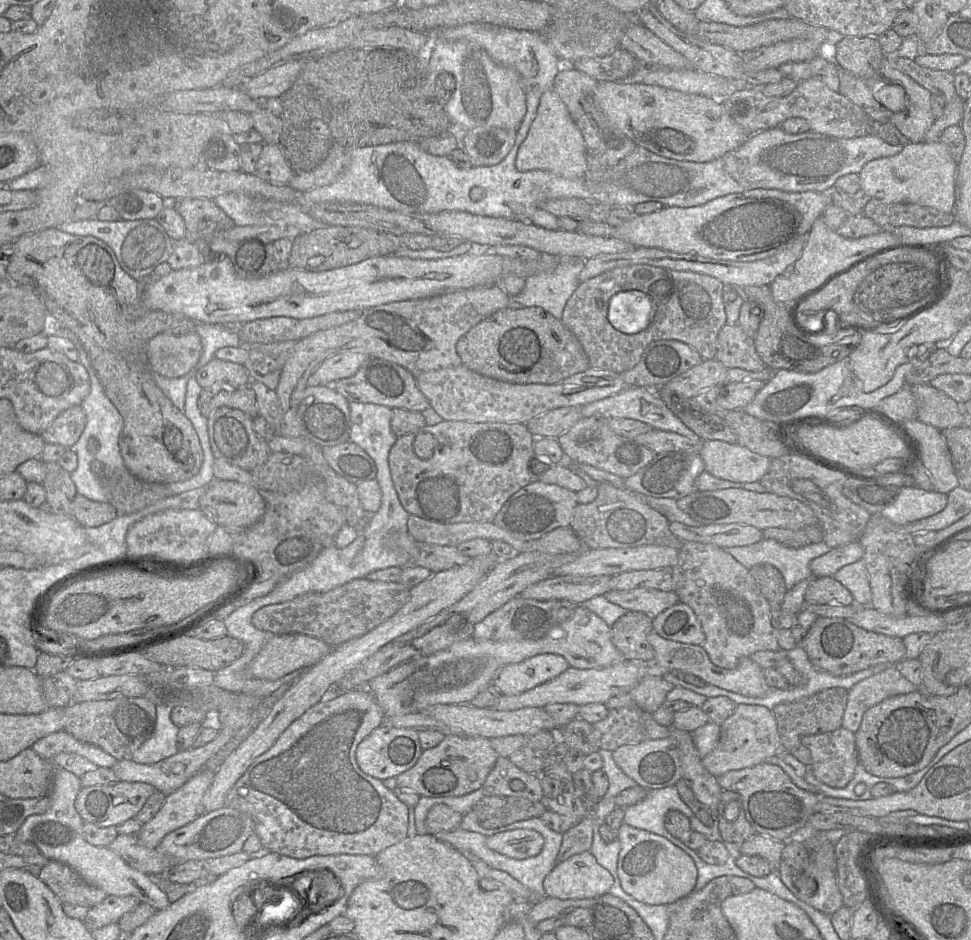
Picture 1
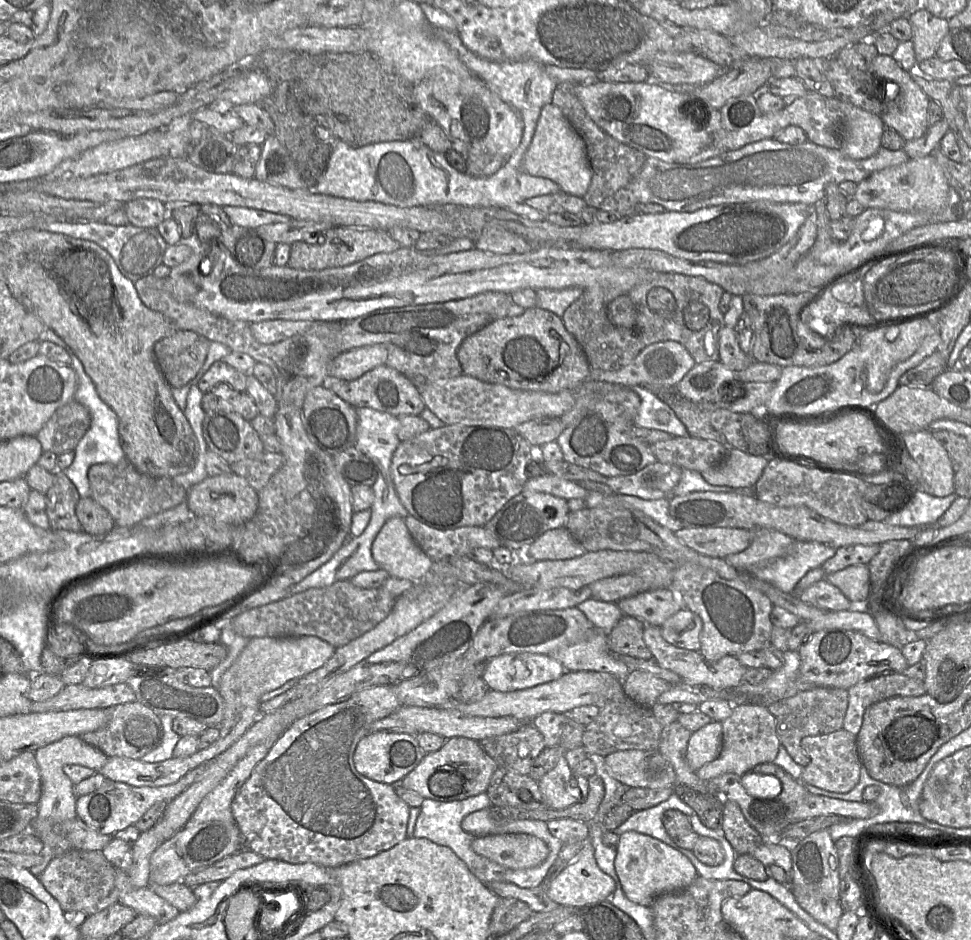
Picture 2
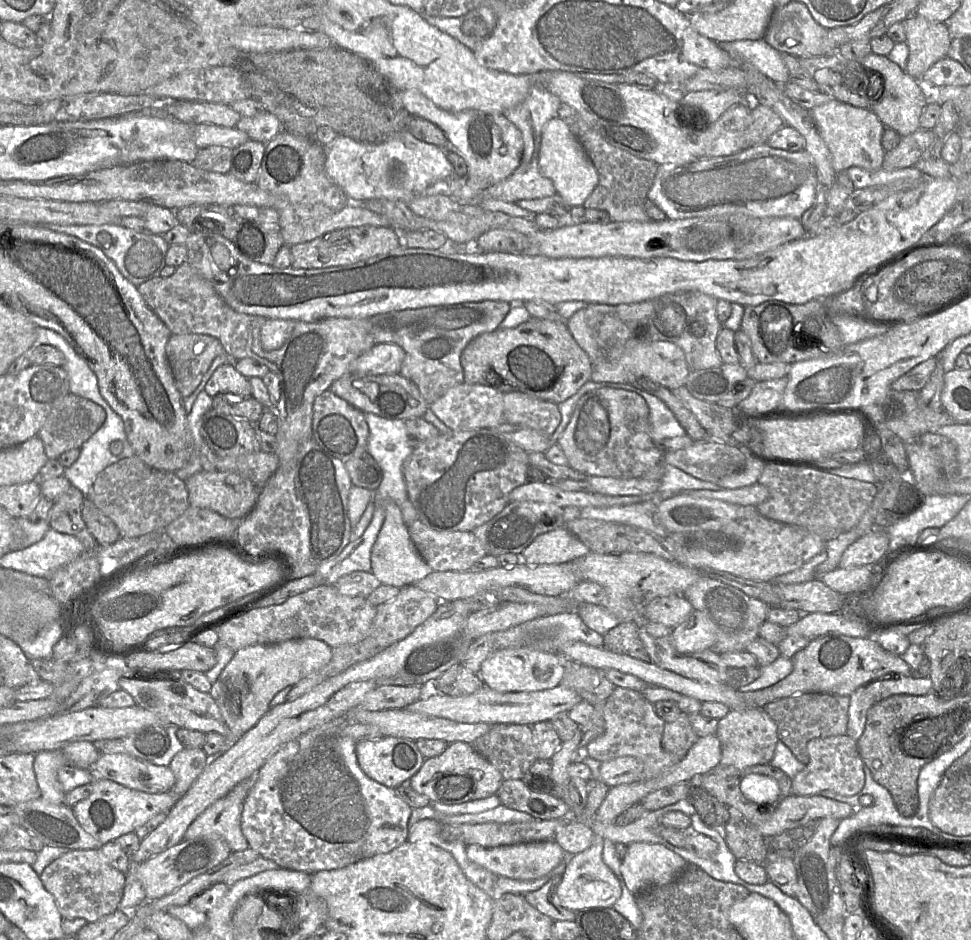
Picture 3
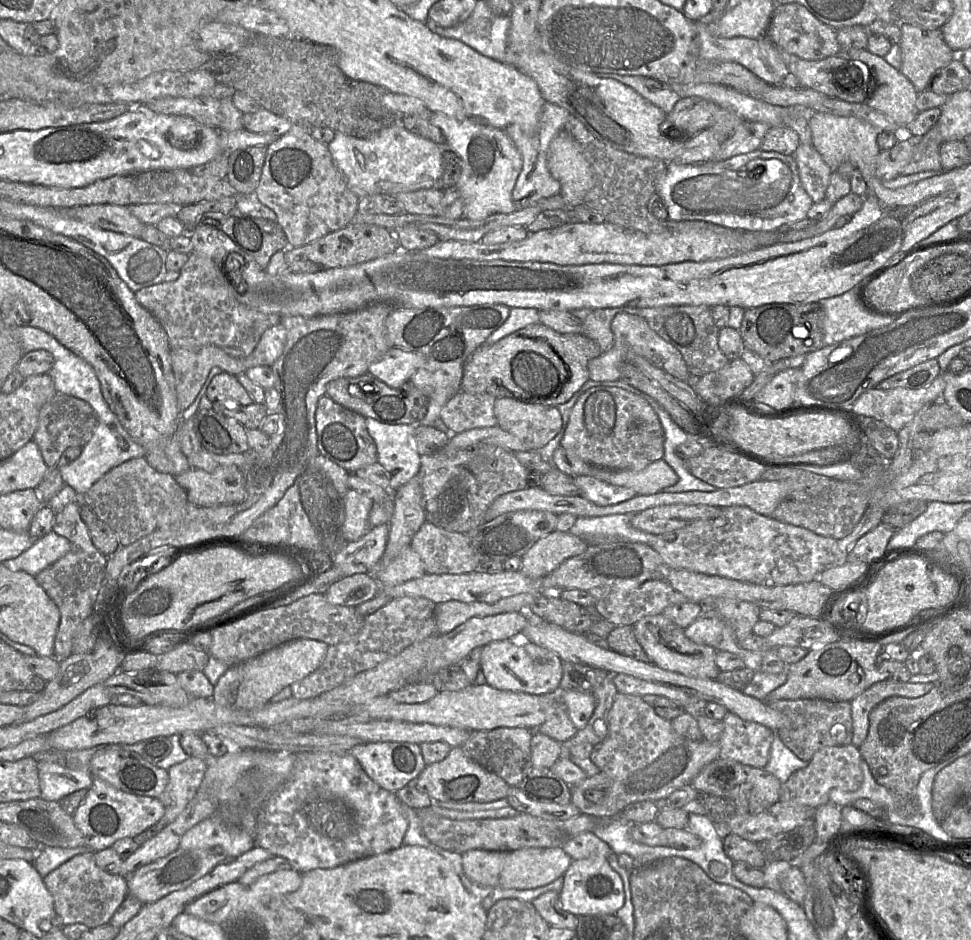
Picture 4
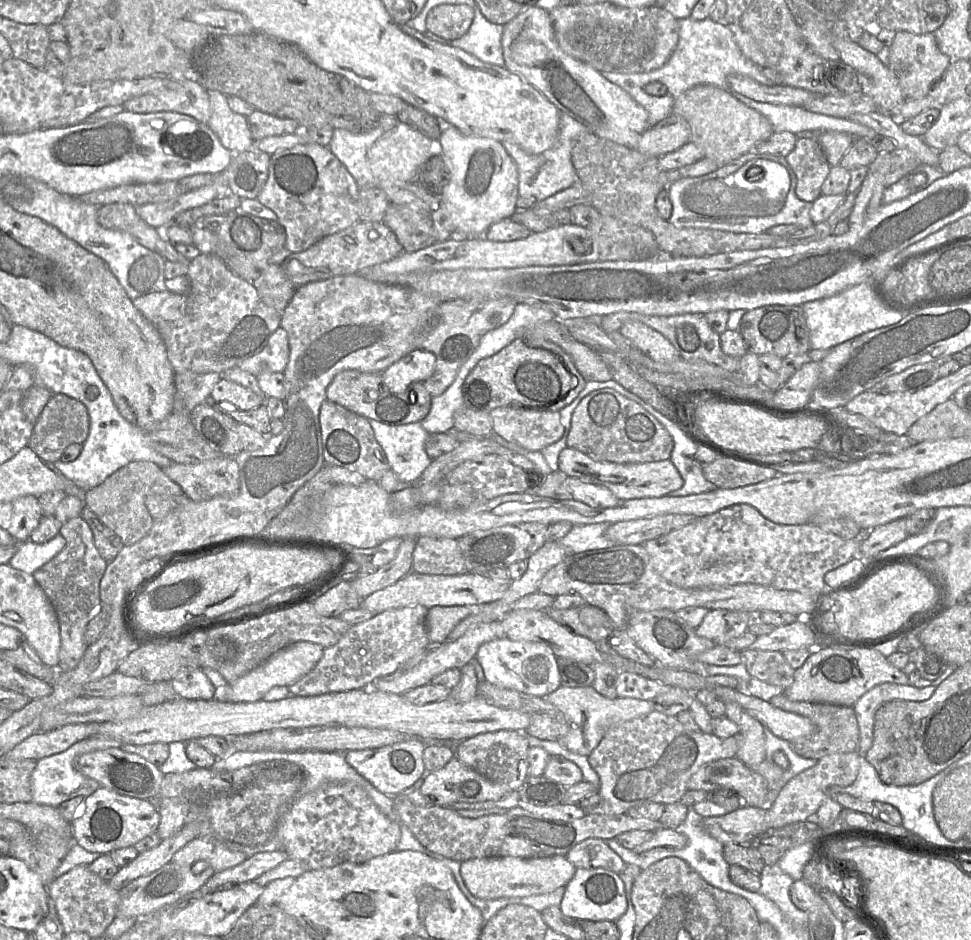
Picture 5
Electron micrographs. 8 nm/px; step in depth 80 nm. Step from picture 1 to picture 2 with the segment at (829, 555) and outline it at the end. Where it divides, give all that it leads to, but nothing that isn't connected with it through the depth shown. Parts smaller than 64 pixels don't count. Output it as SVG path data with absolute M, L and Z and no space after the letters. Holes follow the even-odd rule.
M855 544L839 547L835 554L822 564L821 568L825 574L831 574L852 565L867 565L879 552L880 545Z

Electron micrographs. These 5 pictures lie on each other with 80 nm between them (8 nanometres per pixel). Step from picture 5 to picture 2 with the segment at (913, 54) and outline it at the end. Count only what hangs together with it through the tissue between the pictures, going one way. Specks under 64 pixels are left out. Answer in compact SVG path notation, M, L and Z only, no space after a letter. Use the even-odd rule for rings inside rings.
M921 5L907 17L912 27L911 41L917 63L933 58L950 29L950 21L934 16Z

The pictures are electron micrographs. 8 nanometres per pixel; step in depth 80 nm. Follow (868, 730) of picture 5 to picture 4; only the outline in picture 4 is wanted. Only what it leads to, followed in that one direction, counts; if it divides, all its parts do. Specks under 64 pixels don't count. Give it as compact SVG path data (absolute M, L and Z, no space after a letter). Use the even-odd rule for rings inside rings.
M883 680L867 688L850 702L853 723L852 744L859 748L867 738L869 714L879 703L893 696L918 698L930 692L933 687L933 683Z

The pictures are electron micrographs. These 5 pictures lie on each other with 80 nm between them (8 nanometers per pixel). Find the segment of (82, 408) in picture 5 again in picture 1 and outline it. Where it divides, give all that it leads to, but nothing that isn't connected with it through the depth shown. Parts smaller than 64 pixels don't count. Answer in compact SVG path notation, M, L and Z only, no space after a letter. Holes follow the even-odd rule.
M81 405L61 412L41 434L45 443L71 448L79 439L86 426L86 417Z

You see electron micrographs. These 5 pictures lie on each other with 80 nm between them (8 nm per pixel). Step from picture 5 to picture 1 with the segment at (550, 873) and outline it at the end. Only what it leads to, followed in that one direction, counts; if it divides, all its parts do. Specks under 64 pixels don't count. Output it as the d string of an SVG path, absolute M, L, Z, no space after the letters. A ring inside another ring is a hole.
M514 829L487 837L491 850L514 859L526 859L538 855L544 844L540 833L531 829Z

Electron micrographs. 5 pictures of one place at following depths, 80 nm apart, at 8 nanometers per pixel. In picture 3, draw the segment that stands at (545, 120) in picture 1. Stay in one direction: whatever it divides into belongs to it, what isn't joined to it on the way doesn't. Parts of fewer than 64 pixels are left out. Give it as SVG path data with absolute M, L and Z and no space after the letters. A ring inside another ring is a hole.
M558 116L550 119L543 128L538 165L541 174L553 182L556 192L571 207L583 205L598 183L598 173L592 161Z

